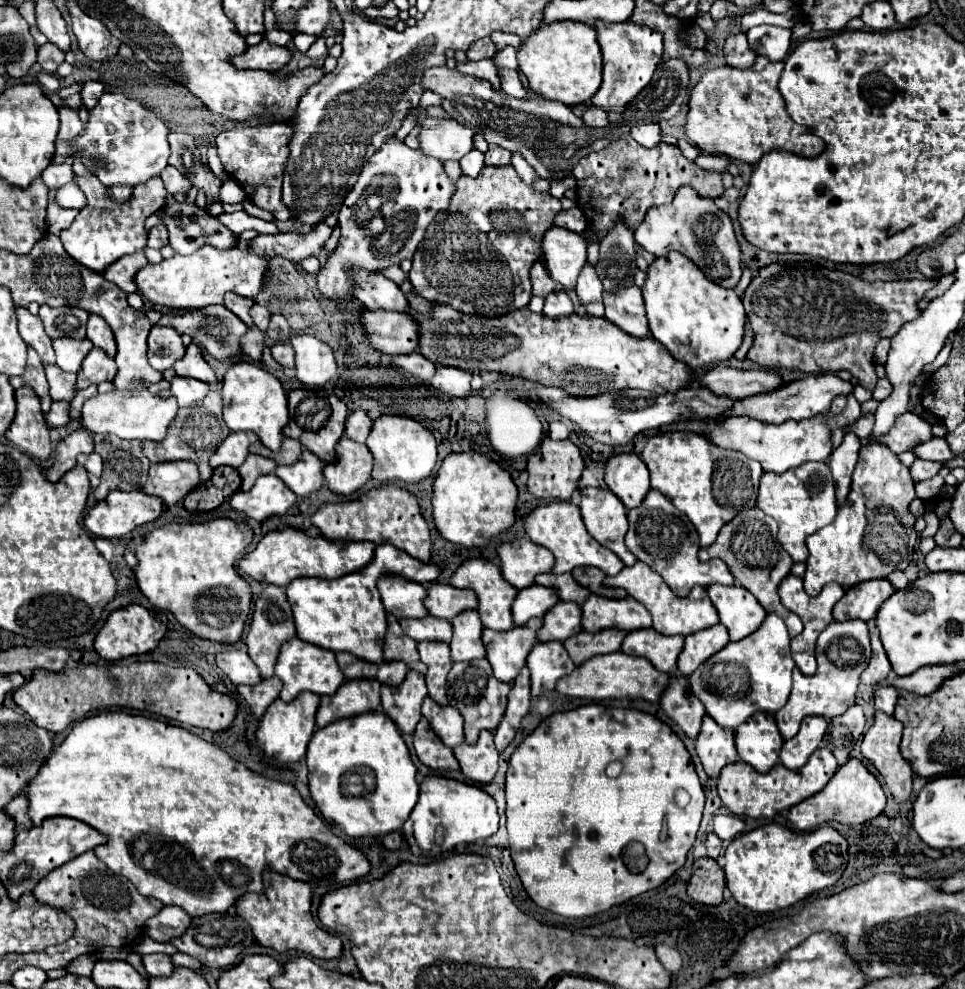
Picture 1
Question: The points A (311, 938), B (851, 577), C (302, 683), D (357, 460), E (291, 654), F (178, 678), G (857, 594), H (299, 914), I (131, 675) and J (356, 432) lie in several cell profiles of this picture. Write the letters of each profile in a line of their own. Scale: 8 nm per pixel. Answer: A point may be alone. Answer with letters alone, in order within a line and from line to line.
A H
B
C E
D
F I
G
J

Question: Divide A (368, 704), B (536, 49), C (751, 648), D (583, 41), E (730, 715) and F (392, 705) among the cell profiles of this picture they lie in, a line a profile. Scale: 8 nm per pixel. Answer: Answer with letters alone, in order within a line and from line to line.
A
B D
C E
F

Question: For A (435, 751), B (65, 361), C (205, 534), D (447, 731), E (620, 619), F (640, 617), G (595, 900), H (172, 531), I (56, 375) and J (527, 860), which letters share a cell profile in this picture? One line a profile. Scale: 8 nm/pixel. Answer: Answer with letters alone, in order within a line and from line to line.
A
B
C H
D
E F
G J
I

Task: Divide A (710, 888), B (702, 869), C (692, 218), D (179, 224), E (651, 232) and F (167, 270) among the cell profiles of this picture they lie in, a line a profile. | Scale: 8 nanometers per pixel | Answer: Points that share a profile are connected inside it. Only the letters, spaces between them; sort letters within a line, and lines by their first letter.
A B
C E
D
F

